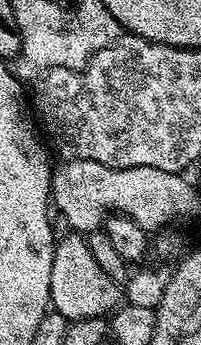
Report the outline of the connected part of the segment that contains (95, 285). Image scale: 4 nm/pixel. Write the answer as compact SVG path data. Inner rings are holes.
M66 232L63 238L61 235L57 239L52 256L52 284L50 285L50 306L53 313L64 316L70 322L79 322L85 318L101 318L109 315L119 305L118 290L120 290L119 283L114 282L112 276L108 276L108 272L100 268L100 264L96 264L87 239L81 233Z

